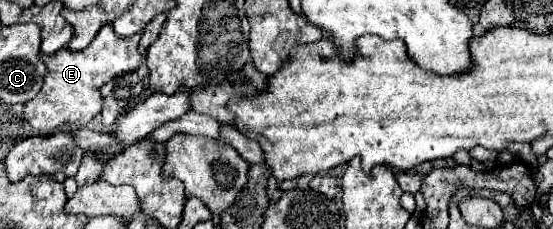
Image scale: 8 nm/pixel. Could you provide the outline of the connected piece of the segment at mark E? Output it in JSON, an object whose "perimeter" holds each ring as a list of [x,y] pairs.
{"perimeter":[[[108,23],[98,31],[94,41],[84,51],[70,53],[68,49],[60,49],[52,55],[42,55],[42,61],[48,67],[48,75],[40,93],[24,105],[26,121],[40,135],[50,135],[56,131],[64,131],[66,127],[80,127],[90,123],[102,111],[100,87],[118,75],[138,71],[138,67],[146,63],[146,57],[138,49],[140,39],[142,33],[122,39]]]}

